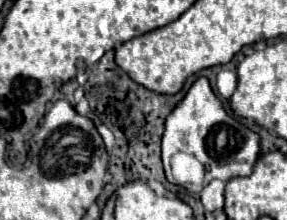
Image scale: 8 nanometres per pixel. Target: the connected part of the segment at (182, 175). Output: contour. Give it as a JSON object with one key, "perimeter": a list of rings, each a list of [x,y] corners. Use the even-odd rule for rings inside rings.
{"perimeter":[[[201,76],[165,118],[161,158],[166,179],[196,194],[203,189],[204,176],[205,182],[215,178],[227,182],[237,176],[249,176],[259,158],[259,136],[223,110],[223,104],[213,94],[209,80]]]}

